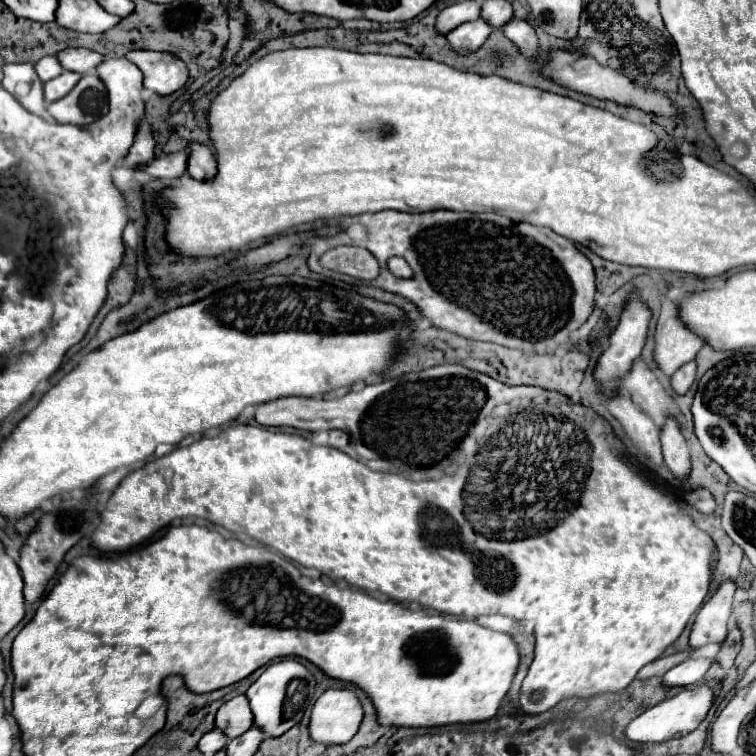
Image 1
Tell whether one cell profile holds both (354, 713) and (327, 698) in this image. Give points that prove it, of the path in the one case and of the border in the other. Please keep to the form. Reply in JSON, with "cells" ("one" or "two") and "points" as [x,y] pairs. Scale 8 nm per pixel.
{"cells":"one","points":[[351,713]]}

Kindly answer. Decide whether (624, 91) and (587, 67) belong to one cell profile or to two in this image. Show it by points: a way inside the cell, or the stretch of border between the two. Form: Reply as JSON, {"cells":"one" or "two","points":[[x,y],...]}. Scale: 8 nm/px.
{"cells":"one","points":[[604,82]]}

